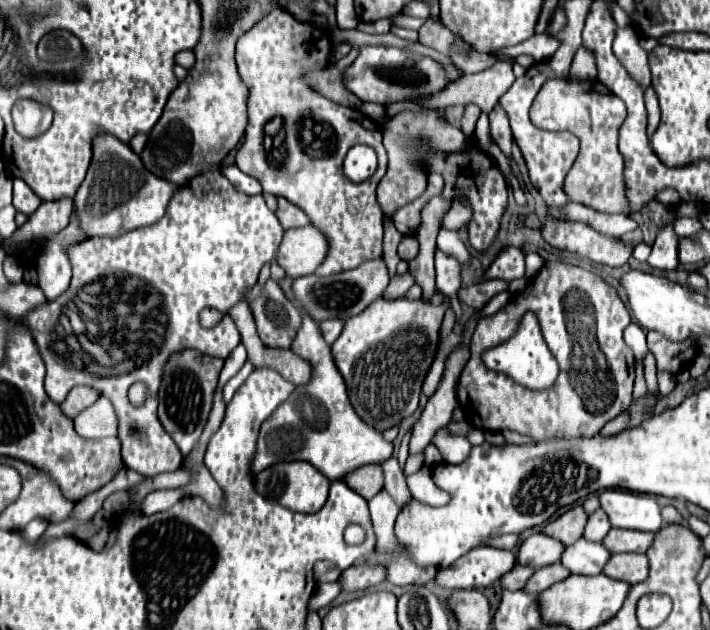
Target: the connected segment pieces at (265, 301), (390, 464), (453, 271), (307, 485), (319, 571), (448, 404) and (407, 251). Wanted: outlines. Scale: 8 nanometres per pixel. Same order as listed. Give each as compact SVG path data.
M269 280L265 286L255 286L247 294L247 302L251 304L263 344L269 348L291 348L301 324L301 310L285 296L279 284Z
M391 456L389 460L385 460L381 464L383 468L383 476L385 476L385 490L391 492L391 496L395 496L395 500L399 502L399 506L407 506L411 500L411 492L405 484L405 474L397 462L395 456Z
M436 249L434 263L435 270L437 270L437 290L451 296L451 298L455 298L455 292L461 286L459 284L459 276L461 276L459 262Z
M281 462L269 466L255 476L255 490L269 502L279 502L293 512L317 512L323 508L329 496L329 478L325 478L309 462Z
M319 560L319 564L315 564L313 572L315 572L317 582L331 582L331 580L339 578L341 568L335 568L333 564L327 564L327 560Z
M455 348L451 352L451 356L447 360L447 366L445 366L443 380L441 380L437 392L429 398L429 402L427 402L427 406L425 406L419 422L417 422L417 428L411 436L409 454L421 452L431 442L431 436L435 434L435 430L439 426L449 424L451 412L457 406L455 386L457 386L459 374L461 374L467 360L469 360L469 350L467 348Z
M405 236L399 244L399 256L401 260L411 260L419 254L419 242L415 240L415 236Z

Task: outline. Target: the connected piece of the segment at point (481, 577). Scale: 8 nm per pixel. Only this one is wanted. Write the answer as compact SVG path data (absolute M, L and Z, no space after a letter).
M491 546L473 548L461 556L453 566L441 570L435 582L447 590L461 588L487 588L497 582L505 572L515 566L515 554L511 550L499 550Z

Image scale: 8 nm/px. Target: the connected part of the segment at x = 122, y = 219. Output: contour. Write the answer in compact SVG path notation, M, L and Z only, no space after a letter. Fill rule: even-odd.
M103 132L93 140L91 166L73 196L73 212L79 216L79 228L83 228L87 236L119 236L155 224L165 214L175 188L175 184L147 172L129 144Z

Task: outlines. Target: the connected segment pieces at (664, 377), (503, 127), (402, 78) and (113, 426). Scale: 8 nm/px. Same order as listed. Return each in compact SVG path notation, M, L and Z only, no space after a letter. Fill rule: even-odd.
M657 372L657 380L661 394L669 394L675 388L675 378L669 372Z
M497 104L493 108L493 112L489 114L489 124L491 124L491 136L495 140L495 144L501 148L501 152L511 158L511 146L513 146L513 134L511 134L511 126L509 126L509 118L507 112L503 112L503 108Z
M363 46L357 60L349 68L345 68L343 84L363 102L387 104L437 92L447 86L447 80L441 64L429 56L417 56L399 48Z
M103 396L91 408L85 408L73 422L77 434L85 438L117 436L117 416L113 404Z

